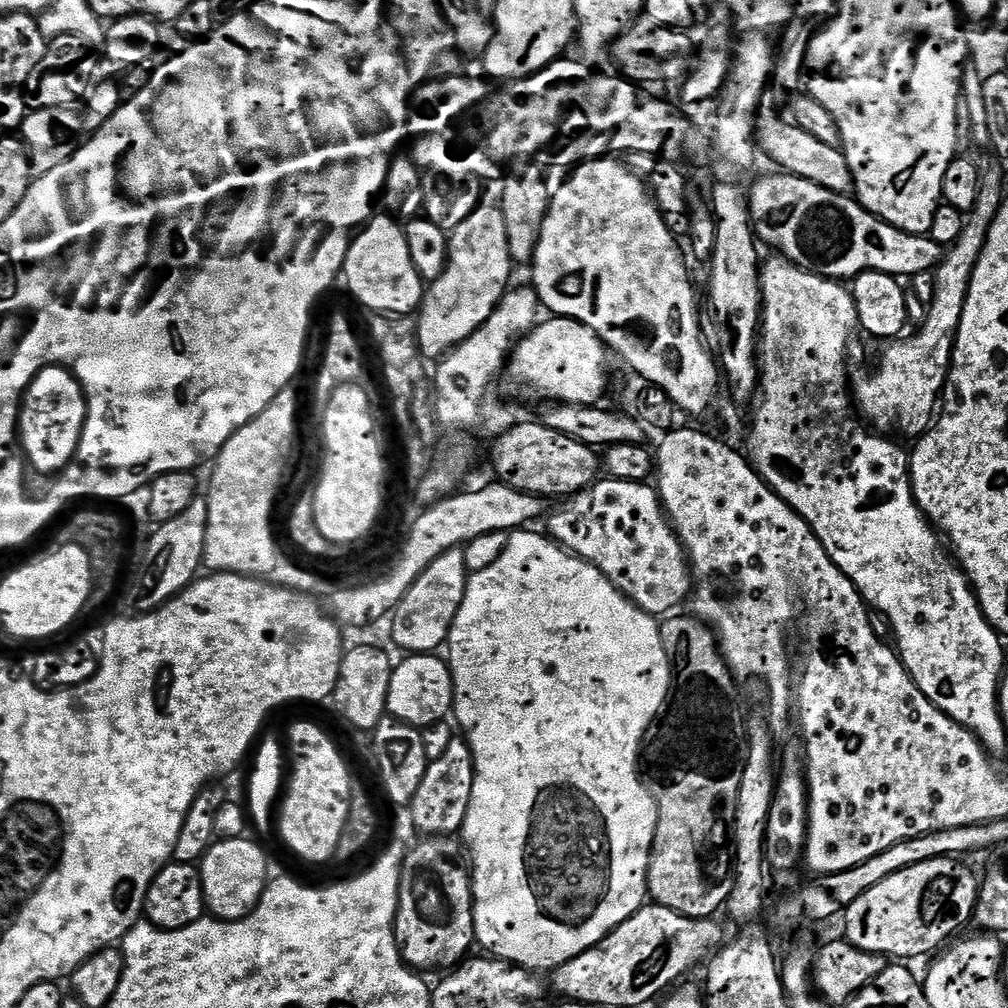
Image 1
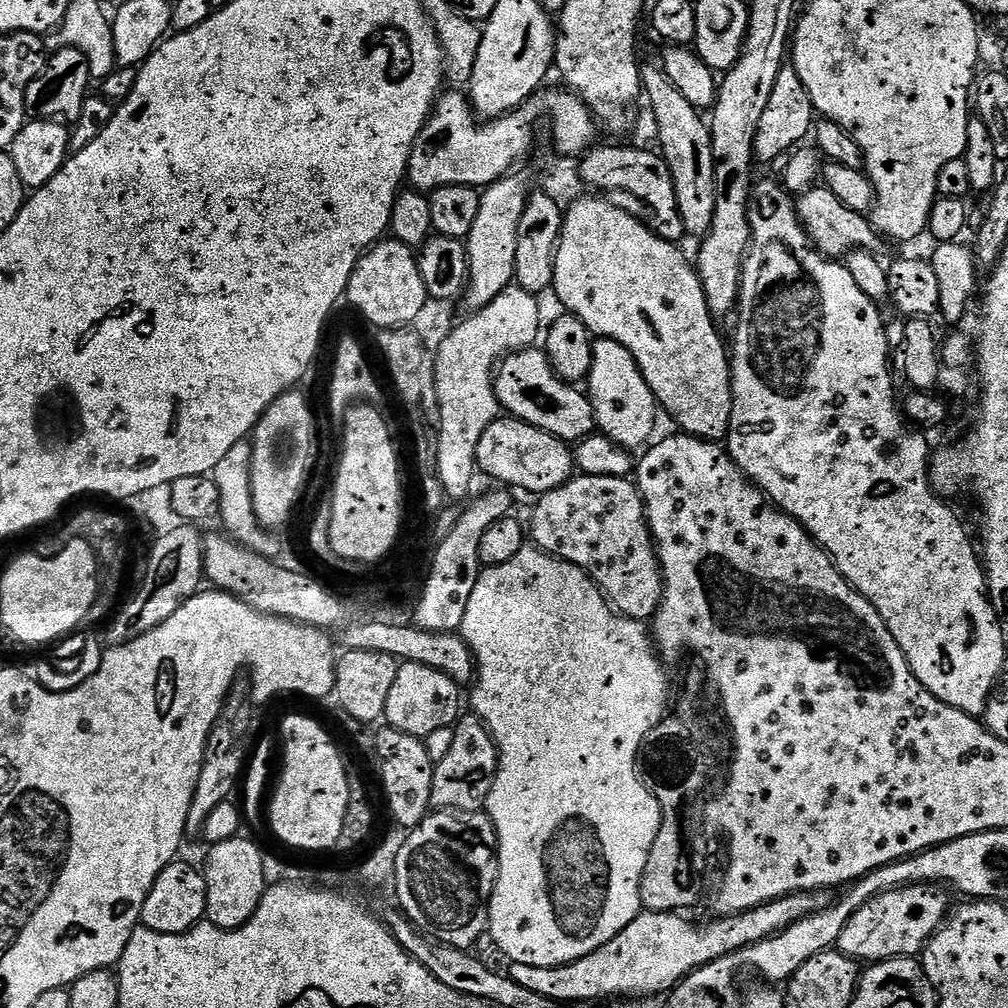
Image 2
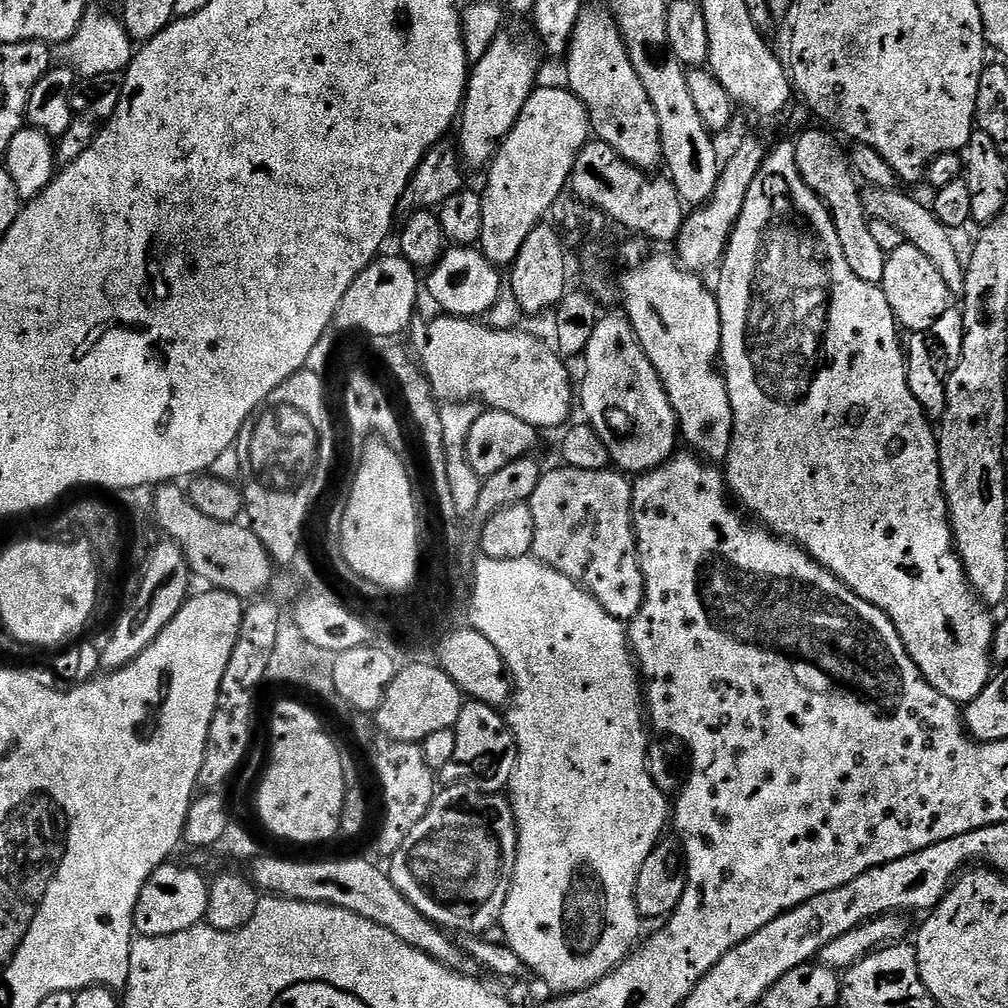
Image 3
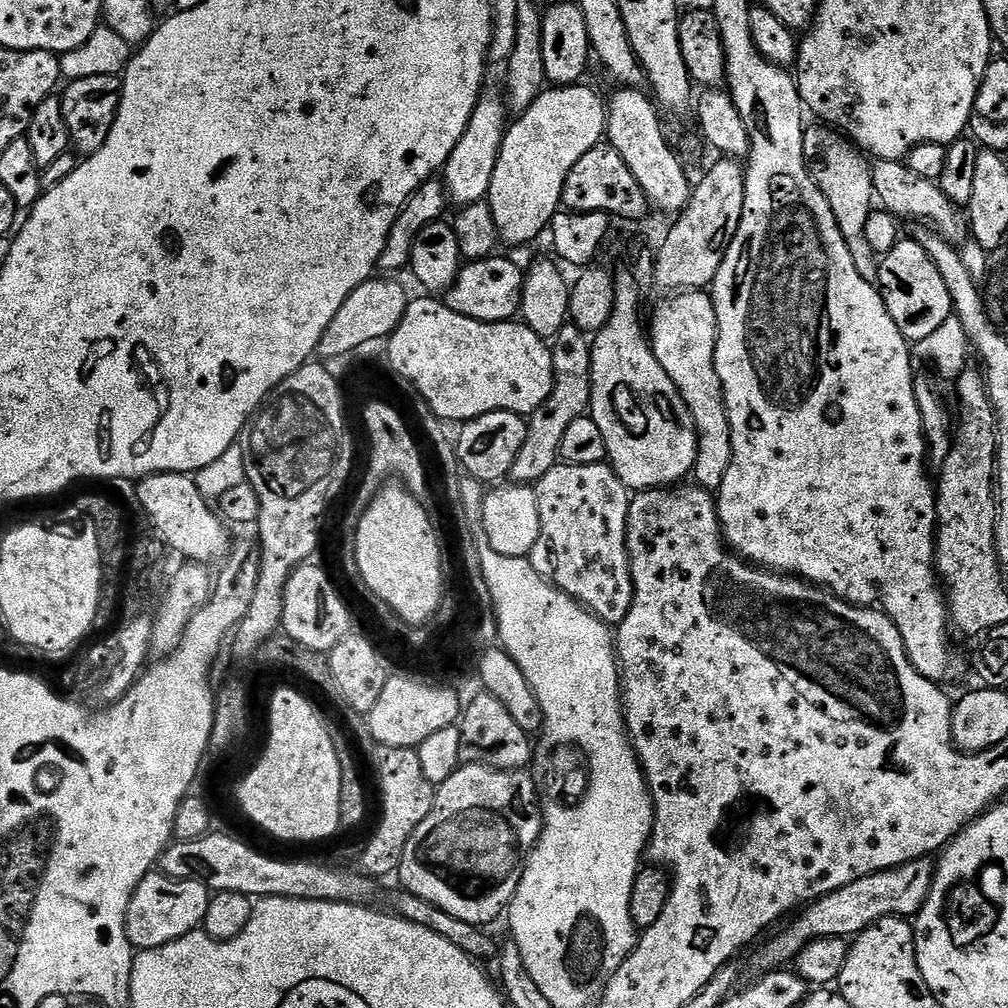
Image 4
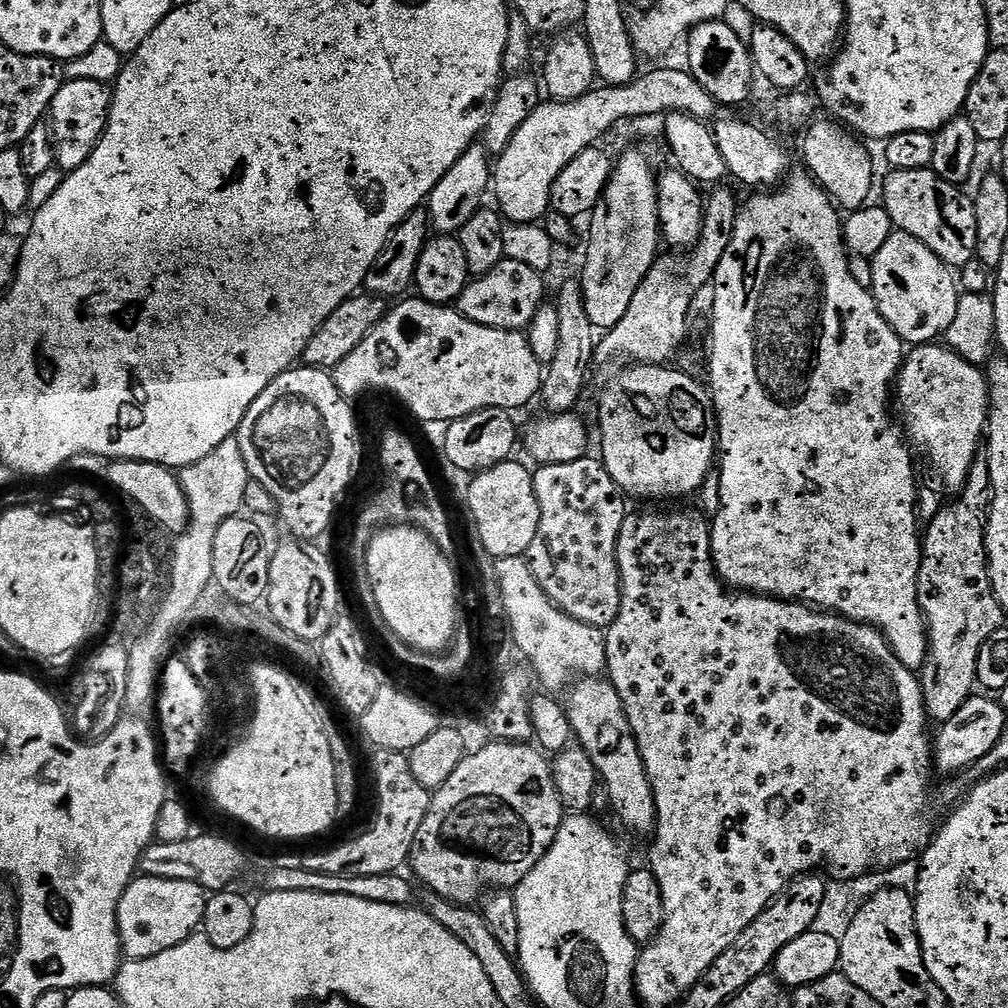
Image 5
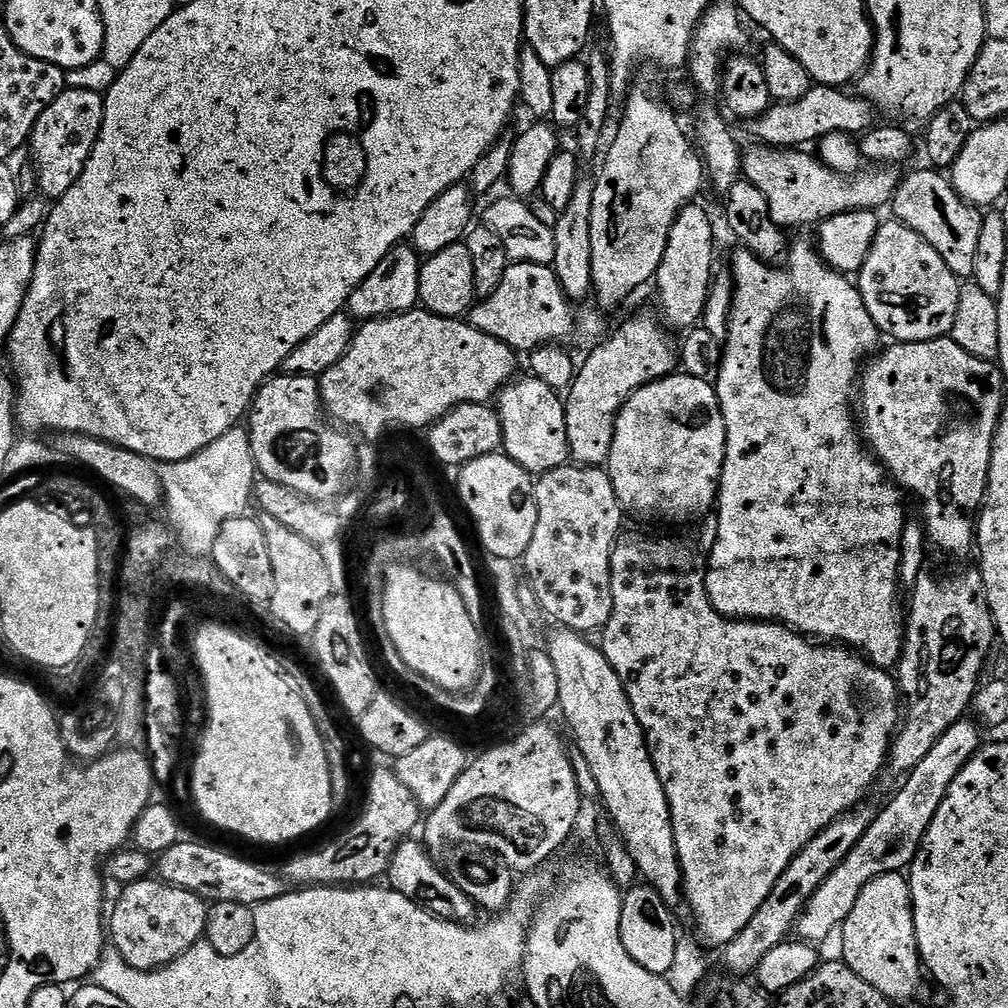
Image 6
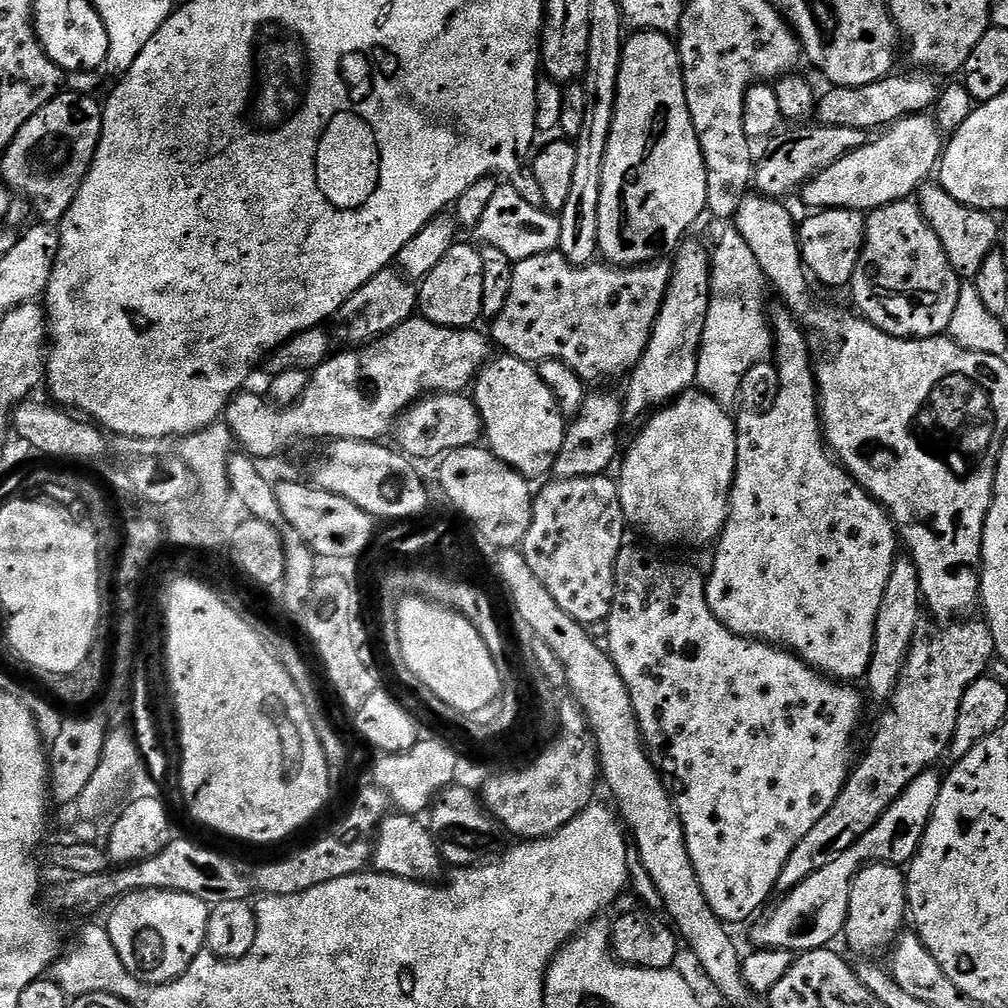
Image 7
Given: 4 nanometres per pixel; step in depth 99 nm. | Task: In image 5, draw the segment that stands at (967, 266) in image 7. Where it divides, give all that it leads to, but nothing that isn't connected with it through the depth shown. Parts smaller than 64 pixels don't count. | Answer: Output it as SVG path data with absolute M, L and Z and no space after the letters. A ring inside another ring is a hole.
M931 168L922 170L892 170L884 180L884 201L882 207L895 229L906 232L918 238L945 265L959 270L970 262L973 263L977 248L977 214L975 202L971 195L964 193L963 187L956 187L948 181L943 181Z

